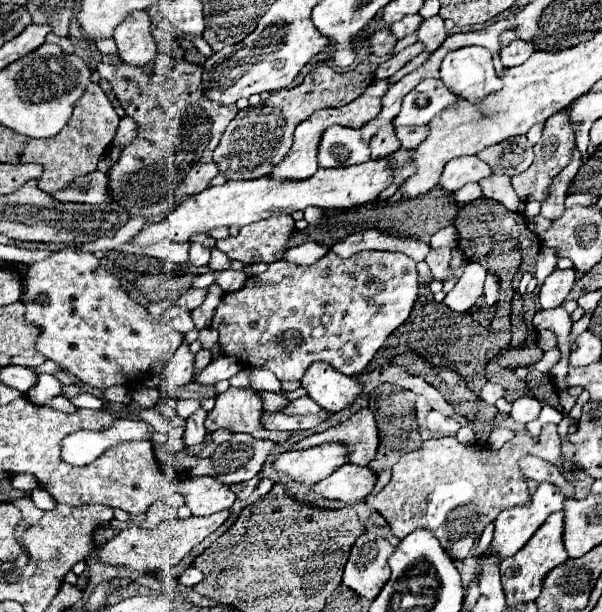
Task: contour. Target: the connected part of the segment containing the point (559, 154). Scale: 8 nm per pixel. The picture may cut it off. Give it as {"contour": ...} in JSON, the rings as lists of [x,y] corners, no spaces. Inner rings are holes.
{"contour":[[[566,110],[550,116],[550,120],[546,122],[544,126],[544,132],[542,132],[542,138],[540,142],[534,146],[534,162],[528,170],[524,170],[522,174],[516,174],[512,178],[512,186],[518,194],[520,200],[528,202],[528,200],[538,200],[542,202],[546,196],[548,196],[548,188],[550,188],[550,182],[554,180],[554,176],[568,166],[570,162],[570,150],[576,146],[576,140],[574,140],[574,132],[572,132],[572,126],[568,122],[568,114]]]}

